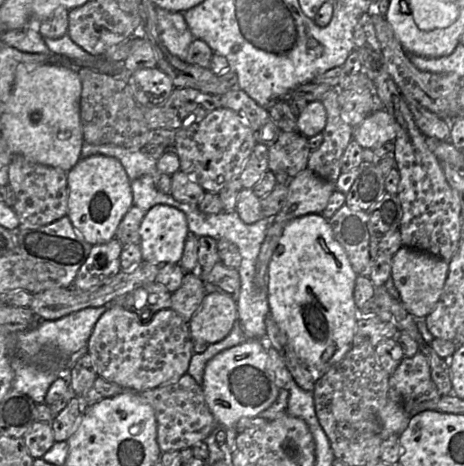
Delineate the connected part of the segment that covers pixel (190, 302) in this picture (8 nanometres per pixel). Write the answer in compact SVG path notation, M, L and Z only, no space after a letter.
M186 273L181 286L172 293L171 309L189 322L207 294L205 282L197 273Z

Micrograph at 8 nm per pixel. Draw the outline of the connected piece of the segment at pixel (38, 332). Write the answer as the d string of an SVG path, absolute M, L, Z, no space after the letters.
M110 304L86 307L57 320L43 320L37 329L17 332L14 337L14 351L11 352L11 368L14 372L12 389L27 394L36 403L45 403L48 388L61 376L61 372L36 366L32 358L47 348L54 349L59 356L71 356L81 348L87 347L95 323L108 308Z

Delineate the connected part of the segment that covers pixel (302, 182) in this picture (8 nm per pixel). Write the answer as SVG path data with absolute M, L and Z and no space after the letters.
M309 169L302 170L297 176L290 179L288 194L284 206L280 212L270 220L266 237L262 243L255 267L254 283L260 291L268 293L268 267L278 240L287 223L291 220L307 215L321 214L328 204L329 198L335 191L334 183L323 180Z

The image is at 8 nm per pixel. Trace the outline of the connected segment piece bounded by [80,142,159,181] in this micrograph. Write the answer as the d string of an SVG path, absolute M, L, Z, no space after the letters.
M83 142L80 159L101 154L118 159L124 167L128 178L133 181L143 175L155 175L157 160L147 157L140 149L131 149L116 145L93 145Z

